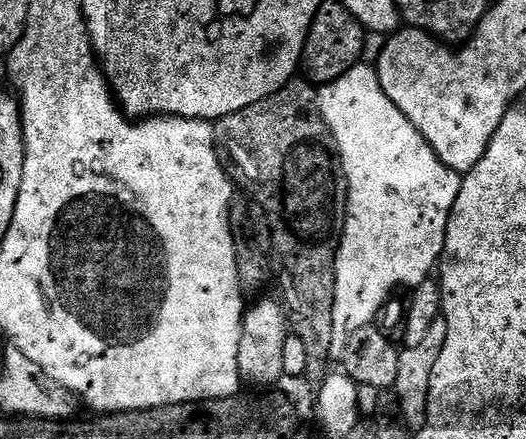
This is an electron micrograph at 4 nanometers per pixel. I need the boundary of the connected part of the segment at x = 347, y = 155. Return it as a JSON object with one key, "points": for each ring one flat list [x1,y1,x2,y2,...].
{"points":[[360,64,349,68,345,76,341,76,335,82,328,82,318,87,319,91,319,111,327,125,327,133,333,139,333,145,337,151,337,157,341,163,341,169,344,174,344,182,347,188,347,216,346,224,343,226,342,239,339,242,338,254,335,257,335,290,334,290,334,312,333,326,334,334,338,339,345,338,348,334,368,329,378,319,378,314,386,306,392,294,400,285,413,290,421,283,430,279,436,266,442,259,445,234,448,230,448,220,452,214,453,206,460,195,461,184,463,183,460,171,450,169,444,164,437,155,435,150,421,136,421,132,403,113,396,108,393,100,385,96,385,92,379,83,379,72,374,65]]}

